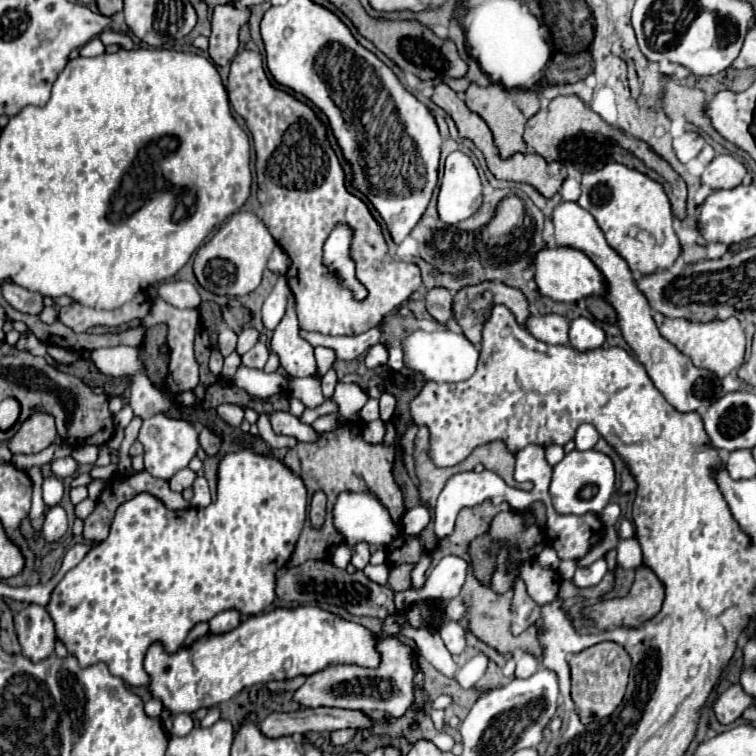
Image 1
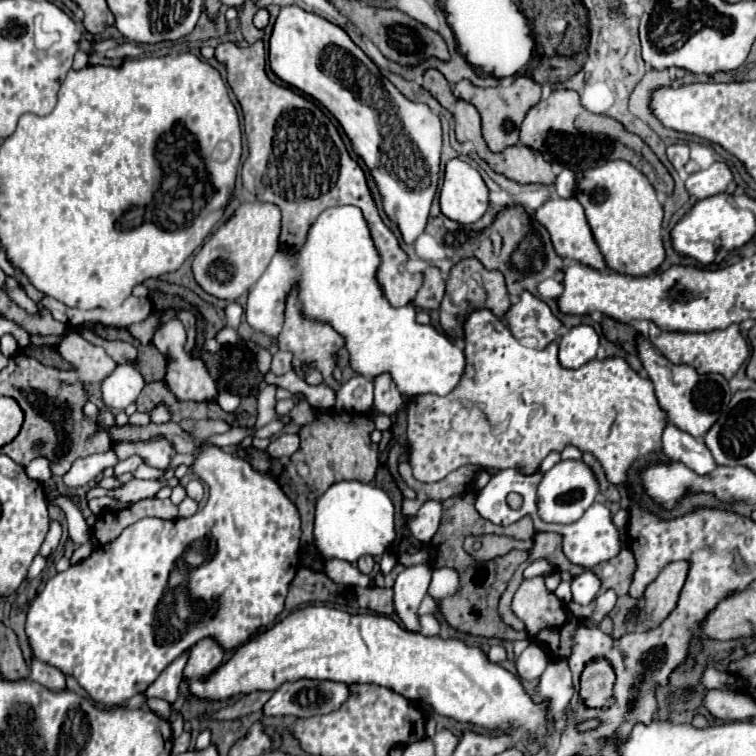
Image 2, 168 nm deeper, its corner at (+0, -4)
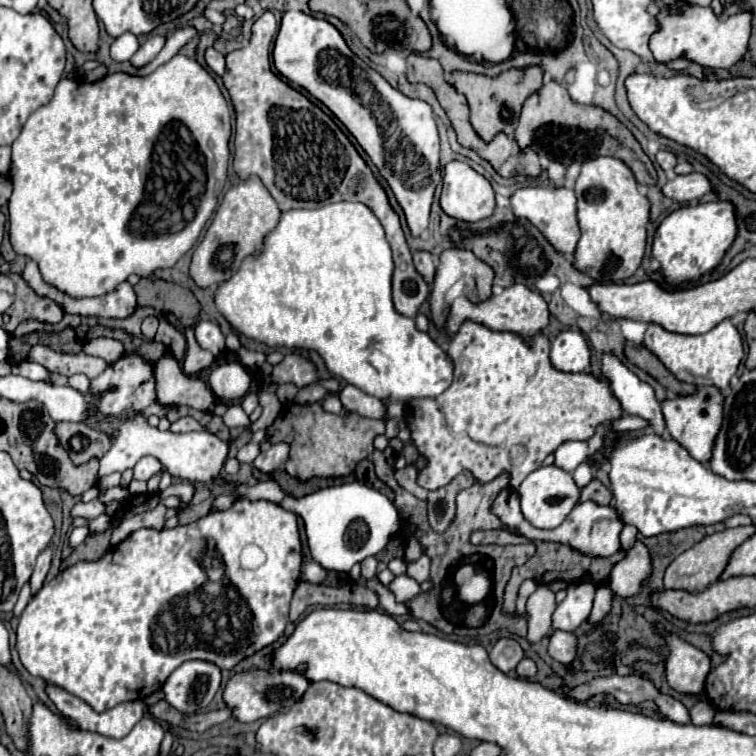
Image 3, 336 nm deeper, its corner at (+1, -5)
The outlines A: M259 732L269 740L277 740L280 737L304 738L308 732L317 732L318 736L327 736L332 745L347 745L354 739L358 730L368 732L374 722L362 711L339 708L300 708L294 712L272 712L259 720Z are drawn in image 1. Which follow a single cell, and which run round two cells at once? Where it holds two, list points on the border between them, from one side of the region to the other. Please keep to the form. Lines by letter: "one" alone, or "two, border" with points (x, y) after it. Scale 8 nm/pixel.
A: two, border (358, 729), (352, 727), (336, 728), (327, 736)

